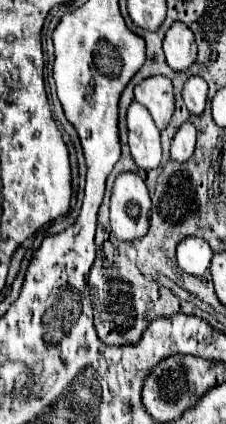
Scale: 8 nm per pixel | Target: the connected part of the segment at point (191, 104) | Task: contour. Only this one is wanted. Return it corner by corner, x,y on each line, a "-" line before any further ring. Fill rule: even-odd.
189,77
183,87
183,101
191,115
201,115
207,105
207,83
203,77

